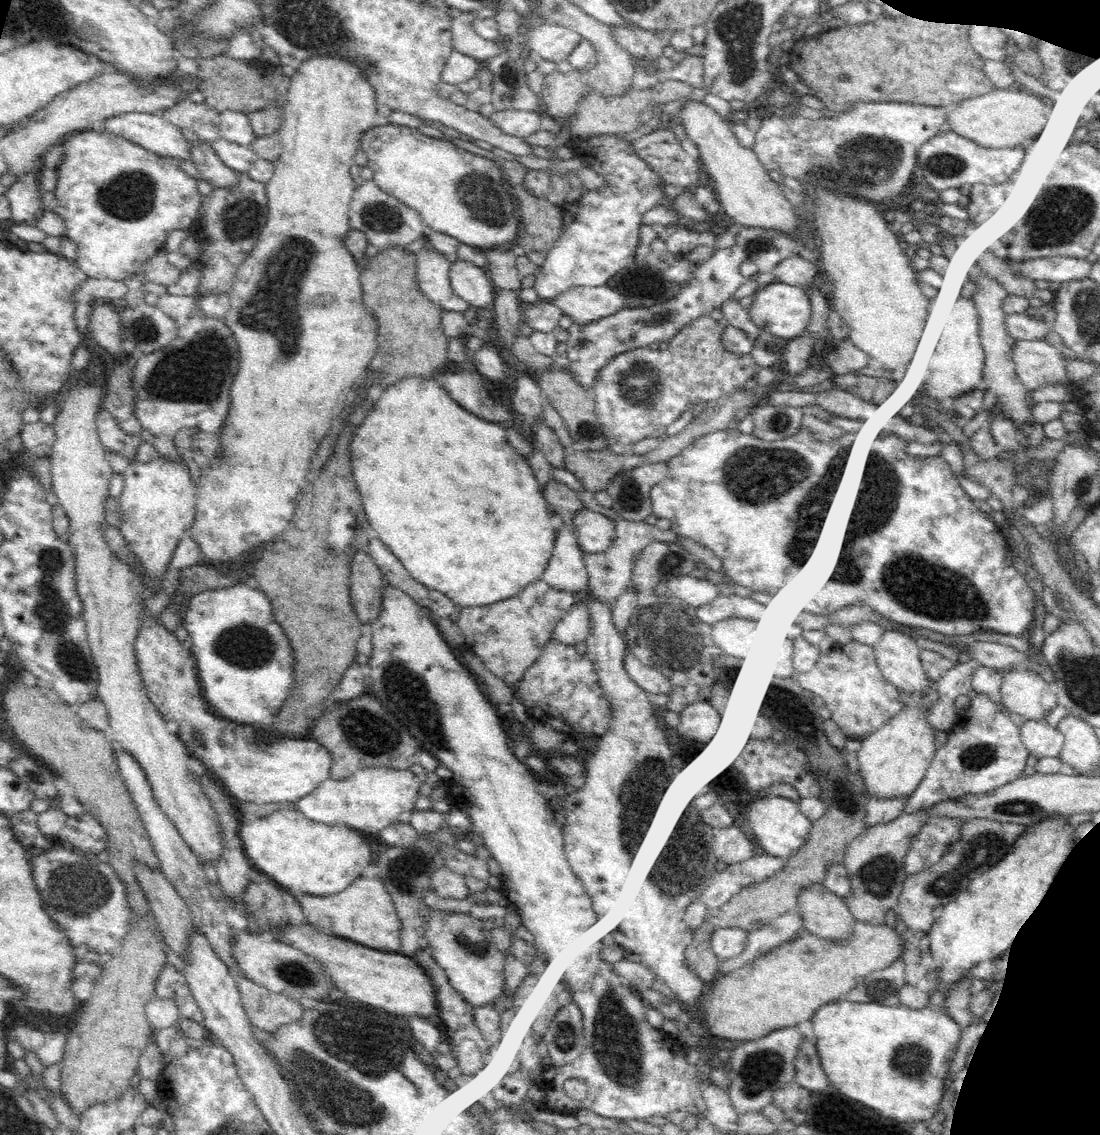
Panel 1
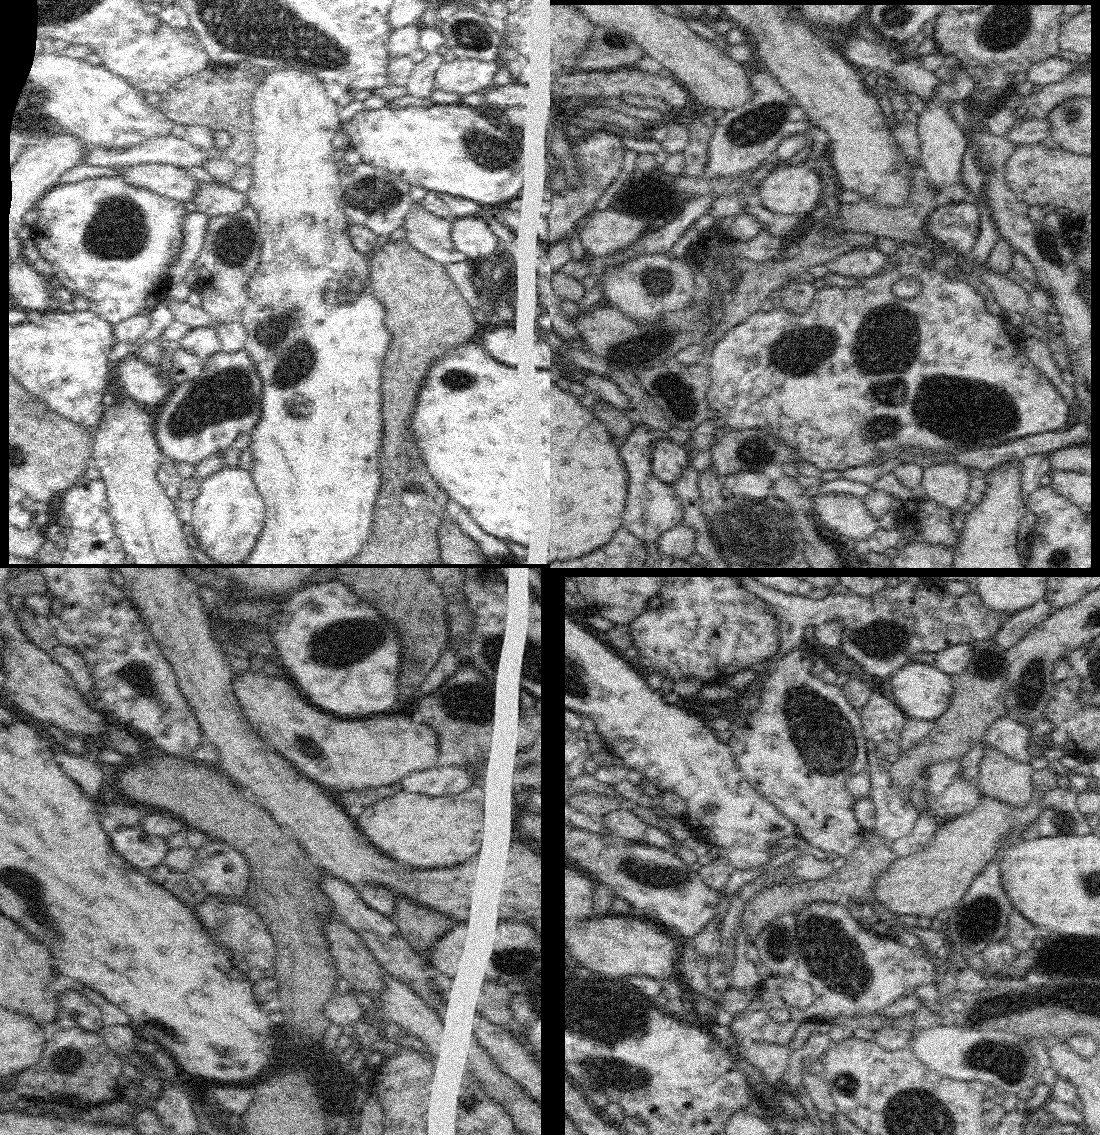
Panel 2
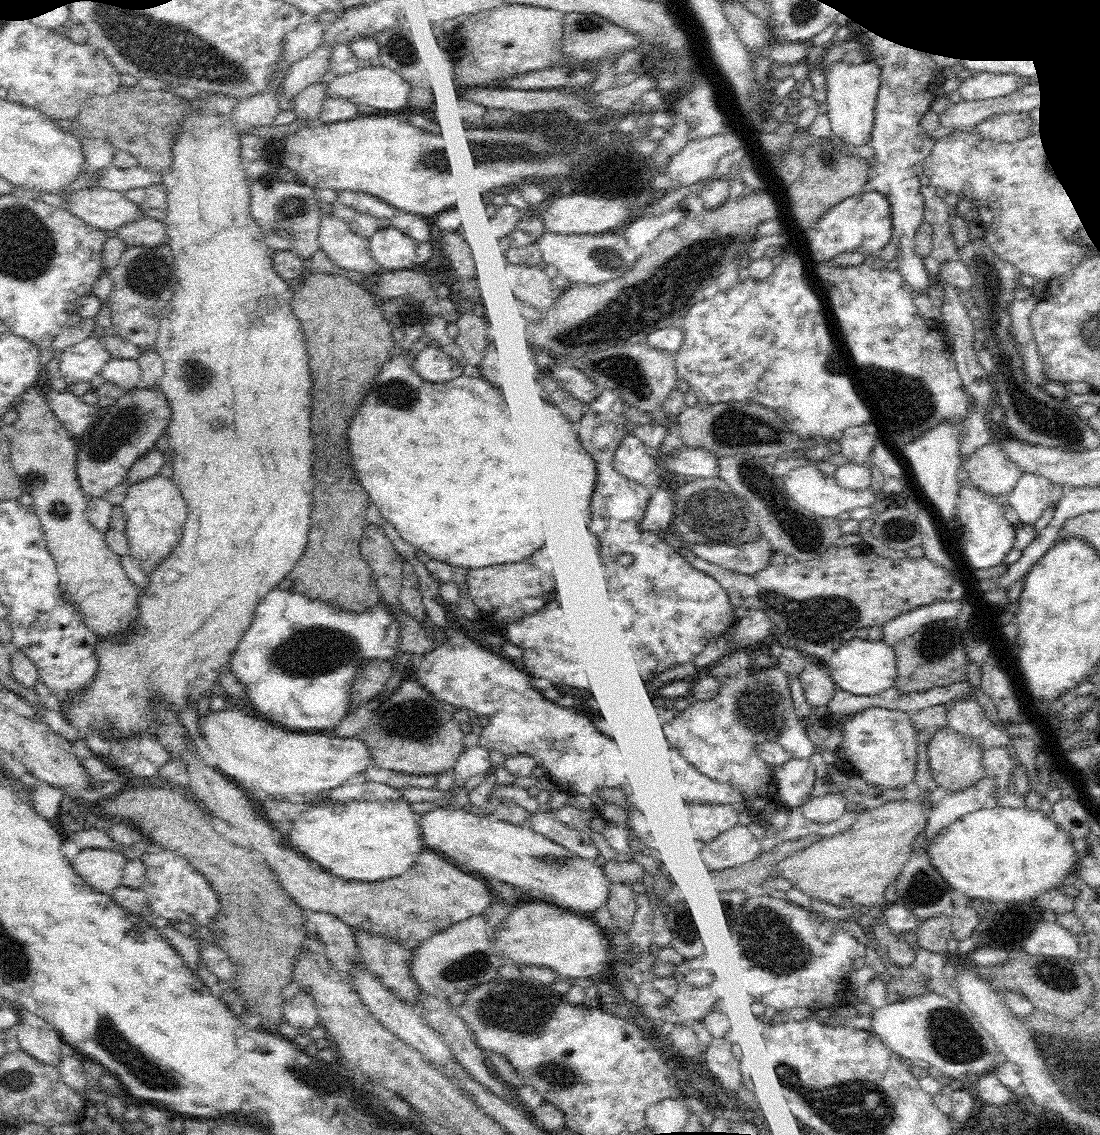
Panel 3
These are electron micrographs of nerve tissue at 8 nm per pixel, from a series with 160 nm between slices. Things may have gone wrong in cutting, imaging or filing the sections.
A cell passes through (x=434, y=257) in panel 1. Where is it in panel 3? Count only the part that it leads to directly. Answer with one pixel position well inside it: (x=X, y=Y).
(x=338, y=241)

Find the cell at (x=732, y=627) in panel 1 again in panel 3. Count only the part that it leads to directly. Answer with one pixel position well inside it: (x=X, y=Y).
(x=806, y=485)

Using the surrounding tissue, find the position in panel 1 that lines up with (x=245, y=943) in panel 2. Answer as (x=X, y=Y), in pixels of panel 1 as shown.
(x=96, y=915)

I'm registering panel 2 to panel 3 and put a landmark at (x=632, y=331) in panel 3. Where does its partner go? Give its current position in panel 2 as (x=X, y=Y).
(x=672, y=345)

